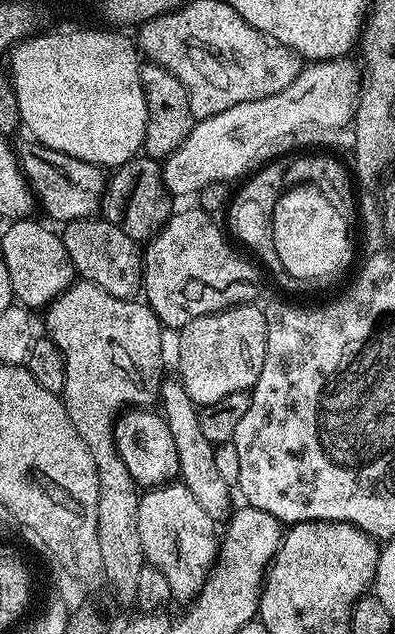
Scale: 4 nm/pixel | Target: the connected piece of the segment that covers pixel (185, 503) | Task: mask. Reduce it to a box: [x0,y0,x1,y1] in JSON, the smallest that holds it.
[138,483,219,603]

